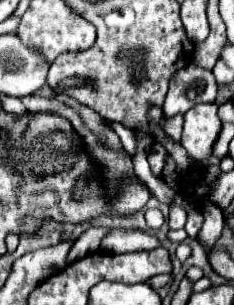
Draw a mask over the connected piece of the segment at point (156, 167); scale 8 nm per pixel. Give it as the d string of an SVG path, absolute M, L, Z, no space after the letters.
M154 144L154 146L152 146L152 150L150 150L150 154L148 154L148 162L150 162L150 168L152 168L154 176L160 176L162 166L164 166L164 156L166 156L164 146Z

